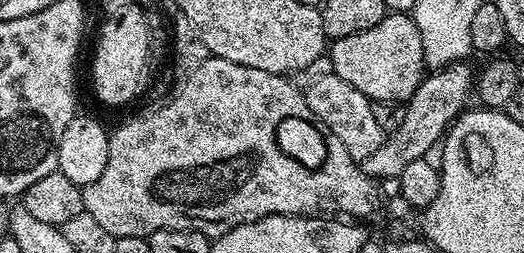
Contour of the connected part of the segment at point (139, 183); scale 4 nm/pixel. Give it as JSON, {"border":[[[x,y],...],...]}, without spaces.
{"border":[[[206,56],[201,67],[190,70],[187,77],[175,89],[175,94],[168,99],[164,105],[156,107],[152,113],[143,113],[132,121],[127,121],[119,130],[110,134],[109,163],[105,163],[105,171],[101,171],[98,179],[93,183],[82,186],[83,208],[109,235],[117,237],[150,237],[151,234],[166,229],[169,225],[179,225],[187,221],[187,217],[224,217],[226,222],[233,220],[241,223],[246,219],[256,217],[268,217],[269,215],[289,215],[298,217],[300,215],[331,215],[336,209],[336,214],[346,215],[351,219],[363,219],[367,217],[379,205],[379,193],[371,182],[367,173],[362,173],[360,162],[345,151],[345,143],[309,111],[309,103],[302,88],[294,85],[294,80],[288,79],[281,73],[270,73],[269,71],[257,71],[257,67],[245,67],[241,63],[233,63],[229,59]]]}

